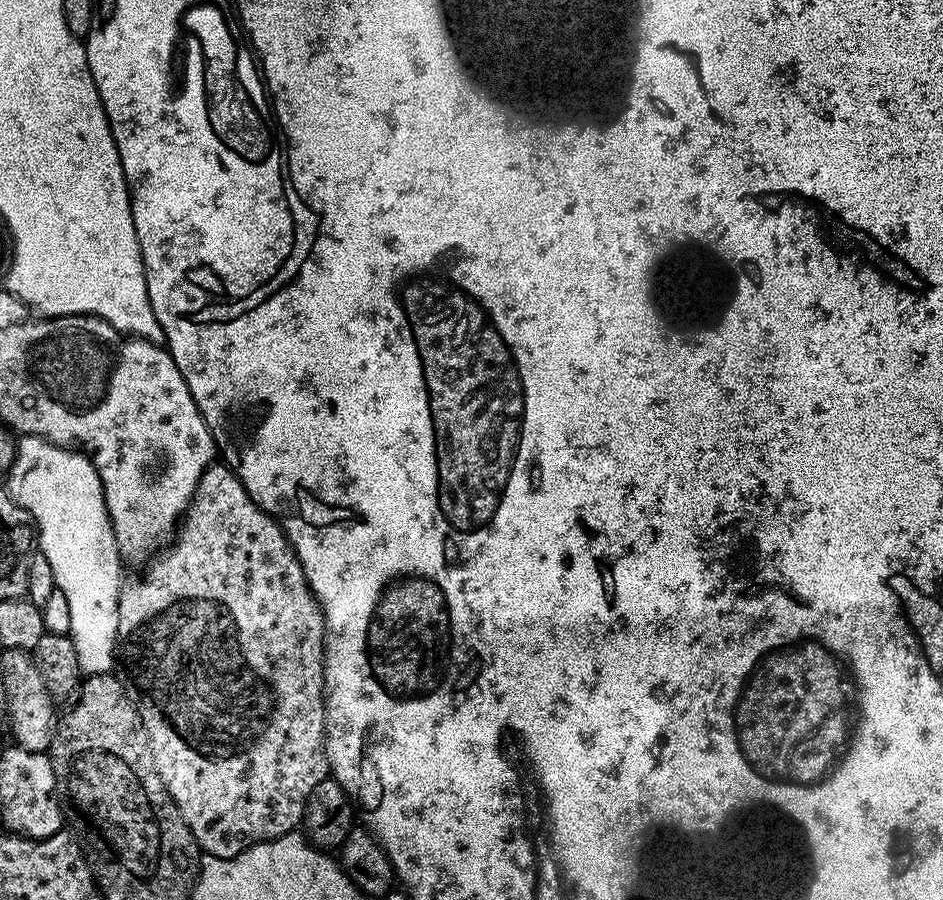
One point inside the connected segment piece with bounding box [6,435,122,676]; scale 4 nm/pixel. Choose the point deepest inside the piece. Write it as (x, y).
(59, 487)

